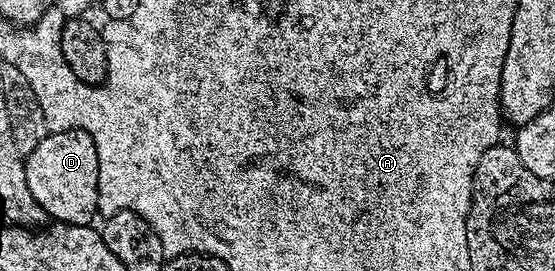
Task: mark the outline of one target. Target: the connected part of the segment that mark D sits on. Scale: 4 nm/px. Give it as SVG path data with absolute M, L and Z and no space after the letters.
M87 131L48 133L30 155L25 156L28 187L51 220L89 227L98 209L98 170L96 141Z

